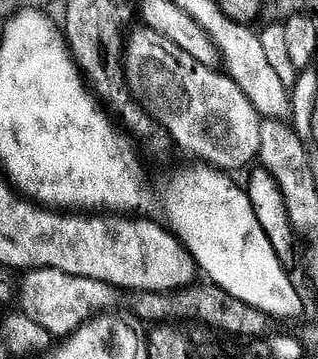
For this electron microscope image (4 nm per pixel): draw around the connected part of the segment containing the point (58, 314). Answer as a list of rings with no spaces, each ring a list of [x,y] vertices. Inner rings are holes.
[[[35,269],[26,271],[19,280],[20,311],[39,322],[53,338],[64,338],[79,330],[89,320],[94,320],[110,310],[116,309],[118,289],[95,278],[79,278],[63,274],[63,270]]]

